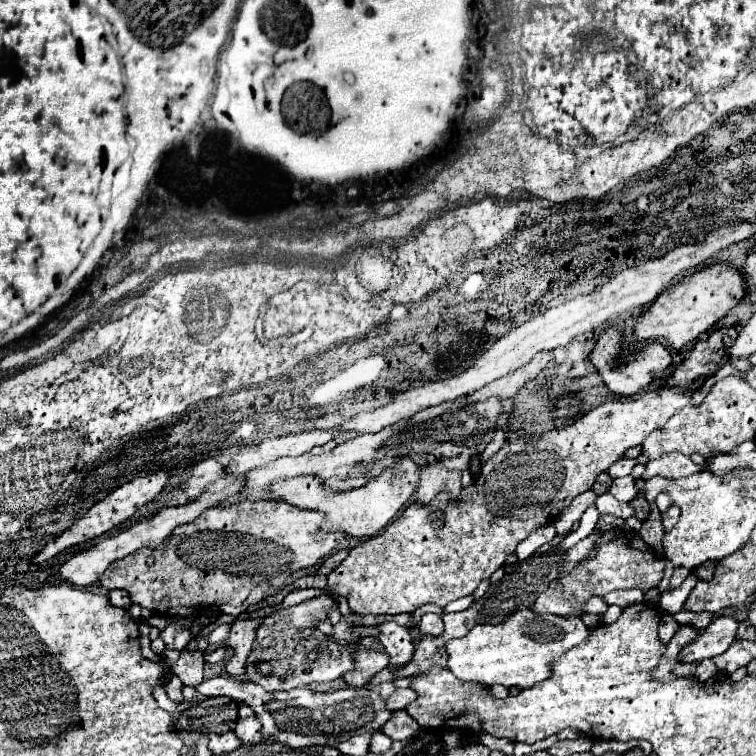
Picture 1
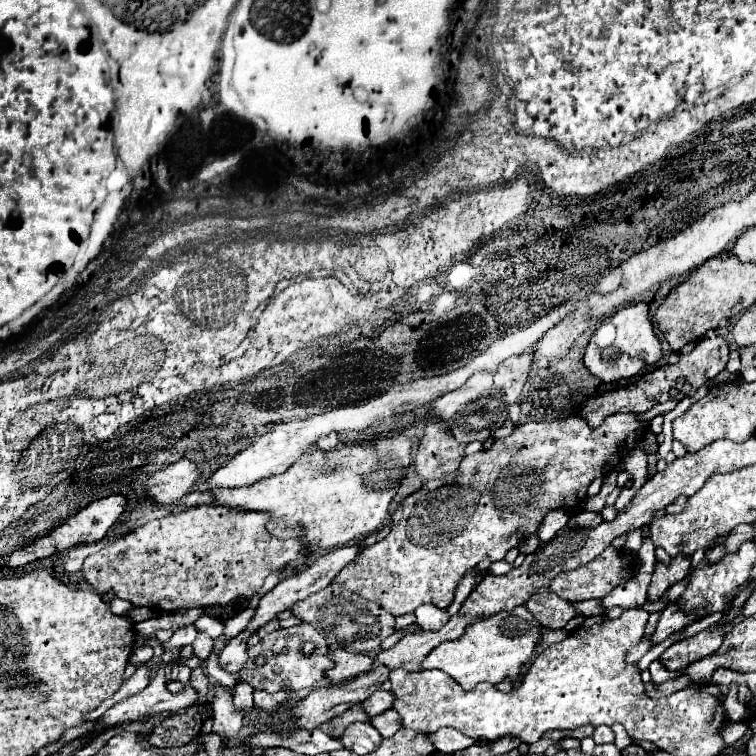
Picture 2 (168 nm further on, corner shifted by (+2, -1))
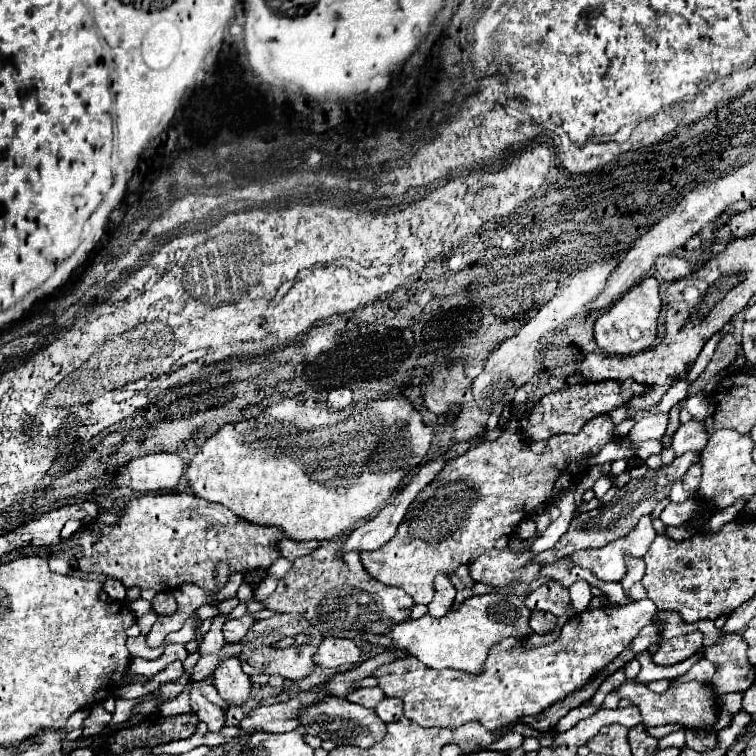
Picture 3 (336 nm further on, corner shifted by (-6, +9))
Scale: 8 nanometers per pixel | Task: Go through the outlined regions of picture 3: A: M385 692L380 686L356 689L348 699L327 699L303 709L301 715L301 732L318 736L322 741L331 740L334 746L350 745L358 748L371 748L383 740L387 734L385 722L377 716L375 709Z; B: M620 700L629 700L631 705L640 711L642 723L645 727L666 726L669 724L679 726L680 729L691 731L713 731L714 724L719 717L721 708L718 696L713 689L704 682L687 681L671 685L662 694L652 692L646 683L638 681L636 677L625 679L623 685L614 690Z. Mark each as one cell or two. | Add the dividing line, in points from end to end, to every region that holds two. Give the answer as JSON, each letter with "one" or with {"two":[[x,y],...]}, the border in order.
{"A":{"two":[[348,700],[361,704],[373,709]]},"B":"one"}

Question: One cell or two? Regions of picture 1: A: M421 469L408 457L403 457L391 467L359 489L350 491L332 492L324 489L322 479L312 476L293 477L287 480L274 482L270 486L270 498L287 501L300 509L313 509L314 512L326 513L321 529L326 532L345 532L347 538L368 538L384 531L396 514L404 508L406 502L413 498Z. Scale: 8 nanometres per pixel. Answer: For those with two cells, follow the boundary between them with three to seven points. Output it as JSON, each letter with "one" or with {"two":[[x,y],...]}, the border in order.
{"A":"one"}

